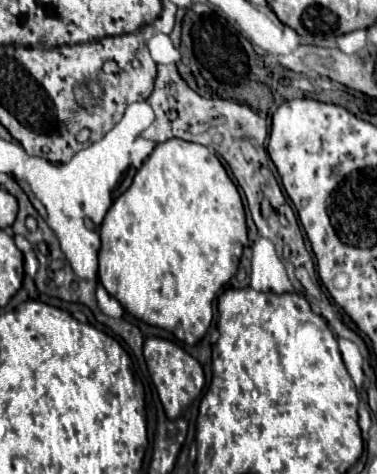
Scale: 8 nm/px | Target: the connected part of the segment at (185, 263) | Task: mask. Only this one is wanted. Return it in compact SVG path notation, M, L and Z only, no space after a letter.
M168 139L164 143L158 143L152 151L152 155L144 161L144 165L140 167L140 171L136 173L132 185L128 187L126 193L122 193L114 203L112 207L108 209L102 225L100 225L100 239L102 239L102 247L100 247L100 271L98 271L98 279L100 283L104 285L104 289L120 301L120 305L130 313L134 315L136 319L148 323L148 325L154 325L154 327L160 327L160 329L166 329L170 333L174 333L180 341L188 343L188 345L196 345L210 321L212 321L212 301L216 297L216 293L220 291L220 287L224 283L230 281L230 277L236 273L238 269L238 261L240 261L240 255L244 251L244 245L248 245L248 229L246 229L246 215L244 215L244 205L242 205L242 199L240 199L240 193L236 189L236 185L232 183L232 179L228 177L226 169L222 167L220 159L216 157L216 153L206 147L206 145L200 145L200 143L192 143L192 141L184 141L184 139Z

